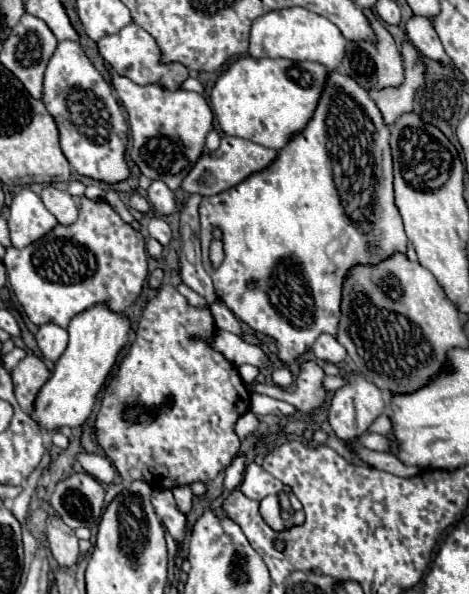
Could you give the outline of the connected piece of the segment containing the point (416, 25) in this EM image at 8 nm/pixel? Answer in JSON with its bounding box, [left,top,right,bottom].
[407,16,453,66]

